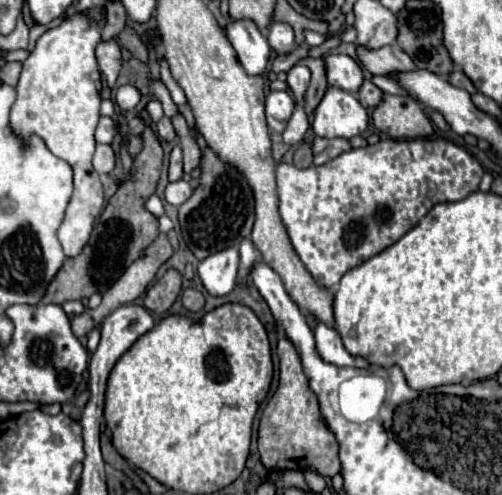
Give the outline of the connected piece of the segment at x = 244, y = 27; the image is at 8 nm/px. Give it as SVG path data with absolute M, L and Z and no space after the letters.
M248 18L230 20L226 24L226 36L234 46L238 60L248 74L264 74L270 58L270 44L262 30Z

